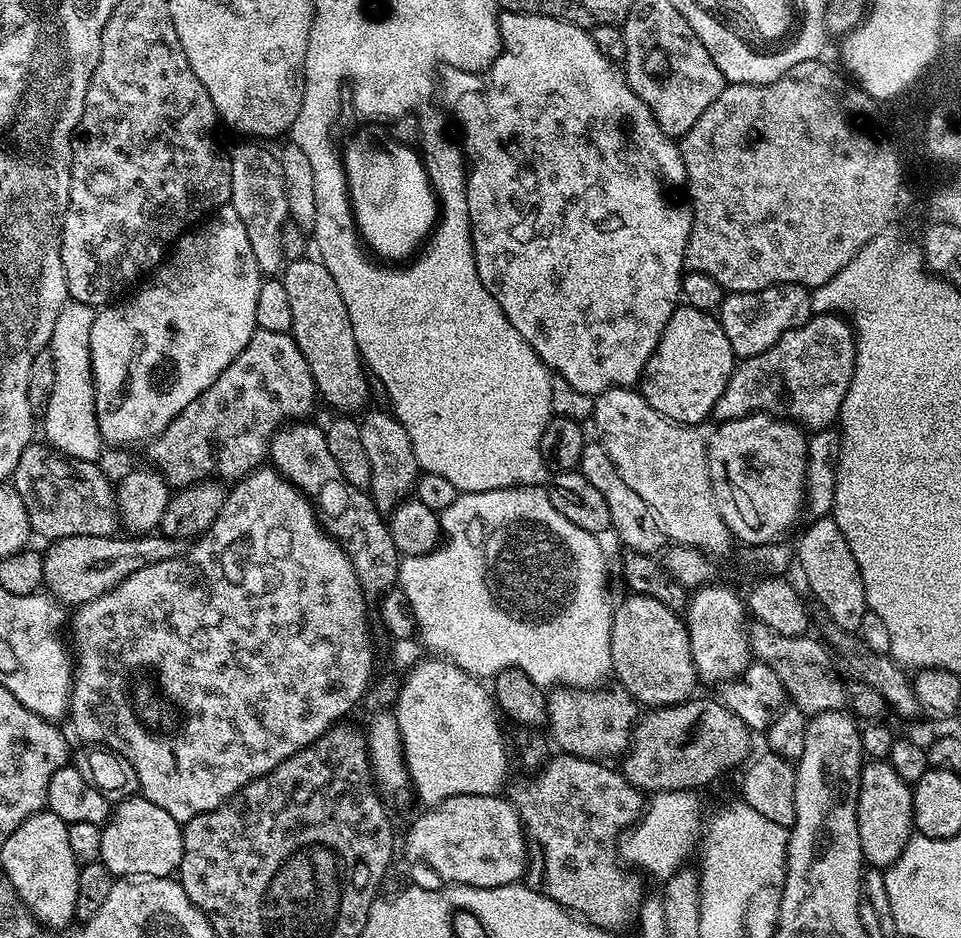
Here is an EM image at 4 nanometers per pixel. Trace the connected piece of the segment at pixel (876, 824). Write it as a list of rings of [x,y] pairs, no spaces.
[[[869,759],[860,770],[860,793],[856,796],[858,814],[858,838],[862,842],[862,854],[865,865],[872,864],[879,870],[886,870],[906,850],[914,835],[912,823],[912,788],[892,769],[887,759]]]

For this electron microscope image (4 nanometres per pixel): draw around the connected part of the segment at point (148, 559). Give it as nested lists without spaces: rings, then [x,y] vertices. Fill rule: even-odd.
[[[136,534],[133,540],[119,540],[119,535],[104,537],[64,537],[49,543],[44,552],[44,584],[47,591],[63,605],[88,604],[106,594],[138,570],[151,564],[173,560],[188,553],[189,541],[163,534]]]

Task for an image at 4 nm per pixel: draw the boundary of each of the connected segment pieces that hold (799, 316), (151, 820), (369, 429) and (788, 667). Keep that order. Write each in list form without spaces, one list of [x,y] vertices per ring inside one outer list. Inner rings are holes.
[[[775,284],[766,290],[757,292],[729,292],[725,295],[718,309],[718,319],[722,330],[726,330],[726,338],[730,338],[730,346],[737,358],[762,354],[762,350],[770,350],[786,330],[794,330],[802,326],[814,315],[812,311],[812,294],[801,284]]]
[[[143,794],[129,796],[111,809],[106,823],[101,827],[102,850],[99,863],[110,870],[113,877],[166,876],[171,877],[182,862],[184,830],[181,824],[162,806],[154,806]]]
[[[388,410],[368,412],[364,417],[359,417],[358,423],[366,458],[370,458],[370,482],[367,491],[381,512],[391,513],[396,507],[394,498],[405,499],[415,489],[416,478],[422,471],[420,463],[414,458],[410,434],[406,434],[406,426],[402,426],[402,422]]]
[[[759,622],[751,625],[749,633],[753,657],[778,674],[787,699],[809,718],[824,712],[839,712],[846,704],[846,684],[845,681],[840,681],[840,676],[828,657],[829,649],[810,637],[808,634],[784,637]]]

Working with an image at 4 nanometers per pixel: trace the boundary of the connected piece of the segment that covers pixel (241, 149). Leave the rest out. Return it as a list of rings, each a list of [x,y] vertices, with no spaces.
[[[240,142],[240,144],[229,151],[228,161],[231,166],[231,196],[230,203],[236,209],[242,224],[246,227],[246,234],[253,247],[255,261],[261,273],[266,276],[277,275],[284,266],[286,257],[284,255],[283,227],[289,219],[288,198],[285,188],[285,176],[282,174],[282,166],[279,157],[268,149],[258,145],[258,142]]]

